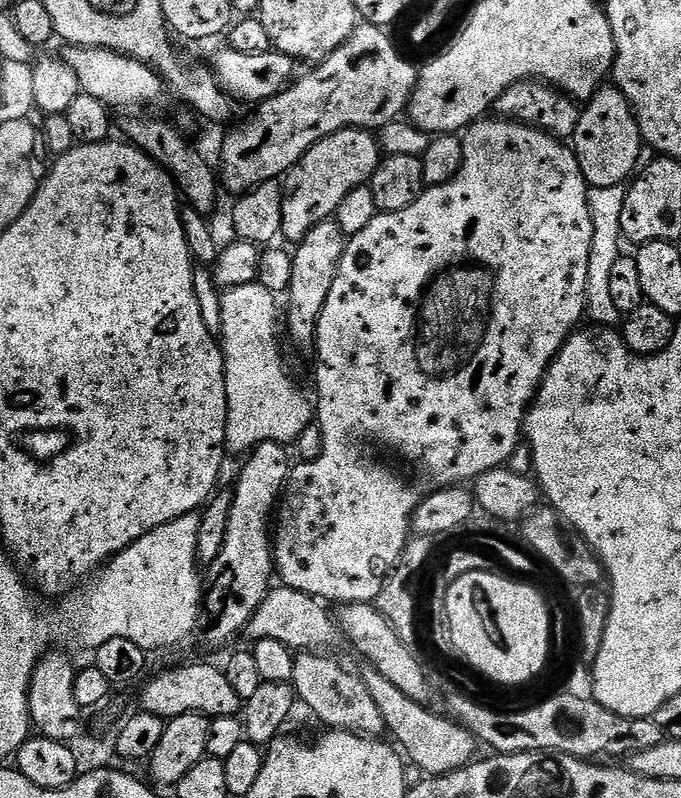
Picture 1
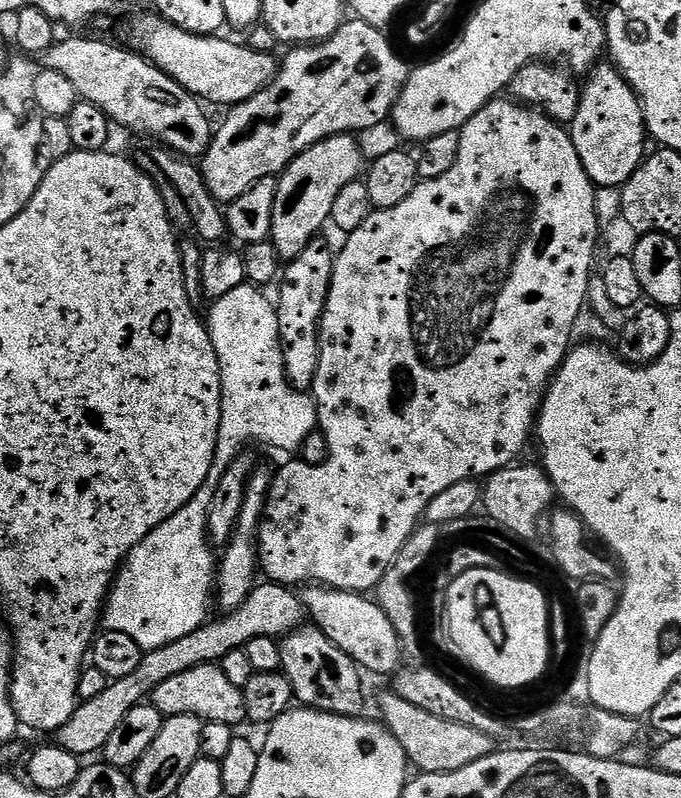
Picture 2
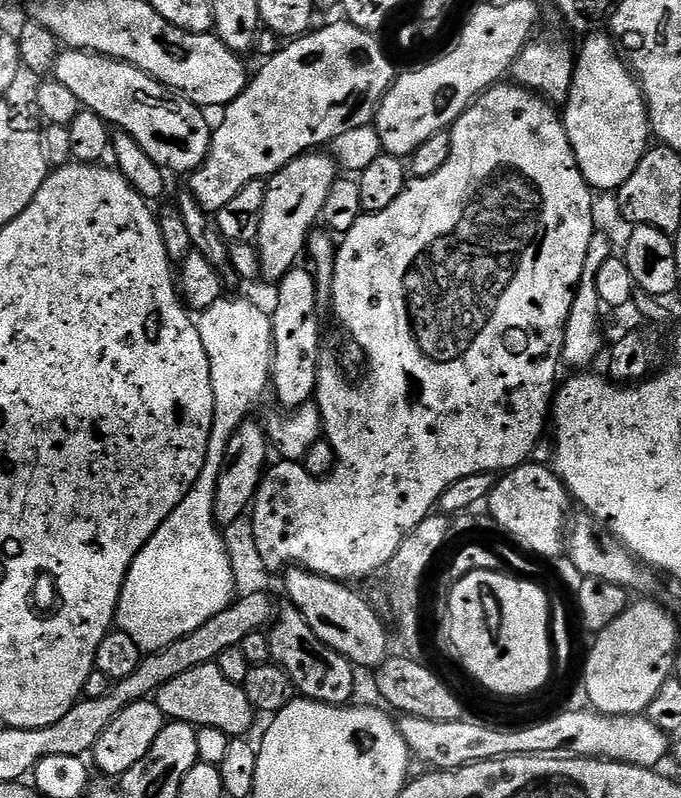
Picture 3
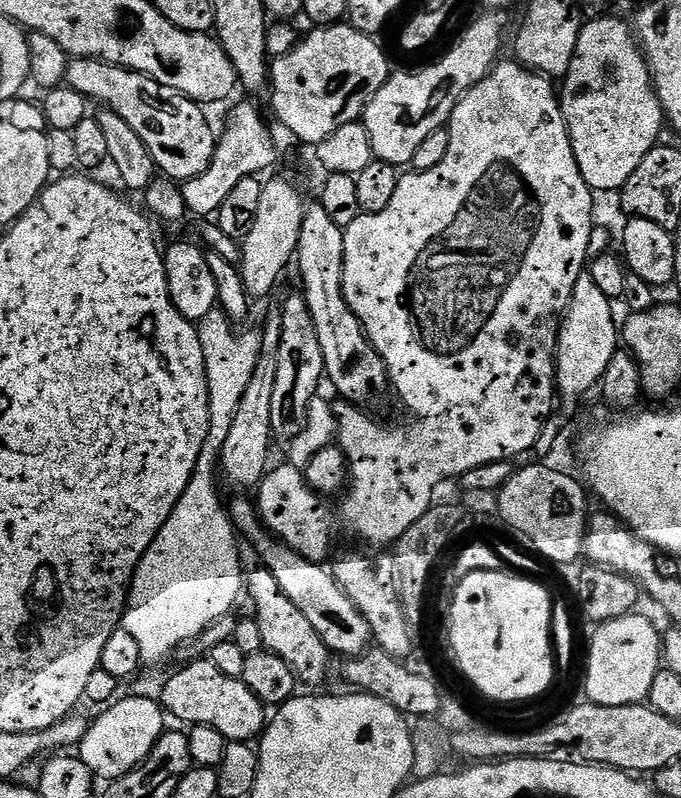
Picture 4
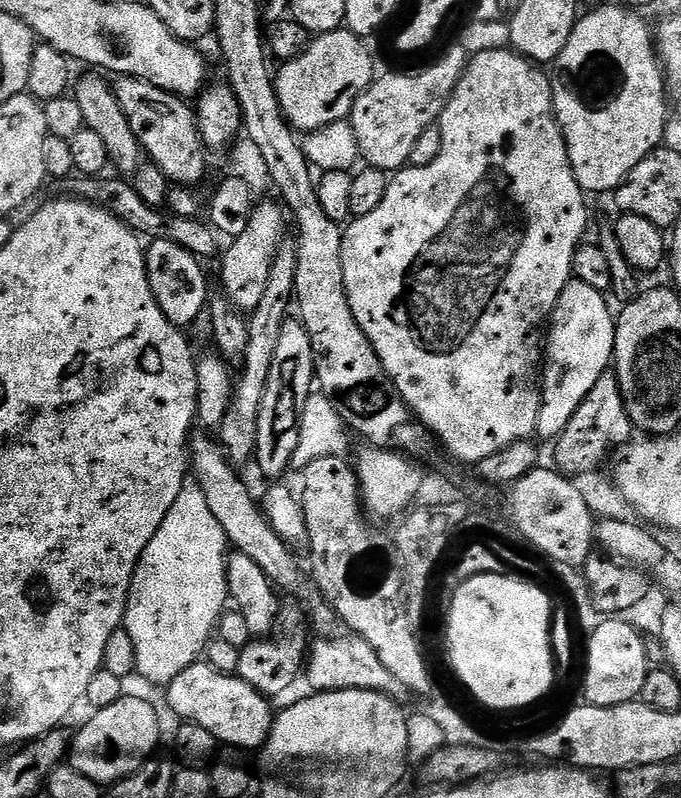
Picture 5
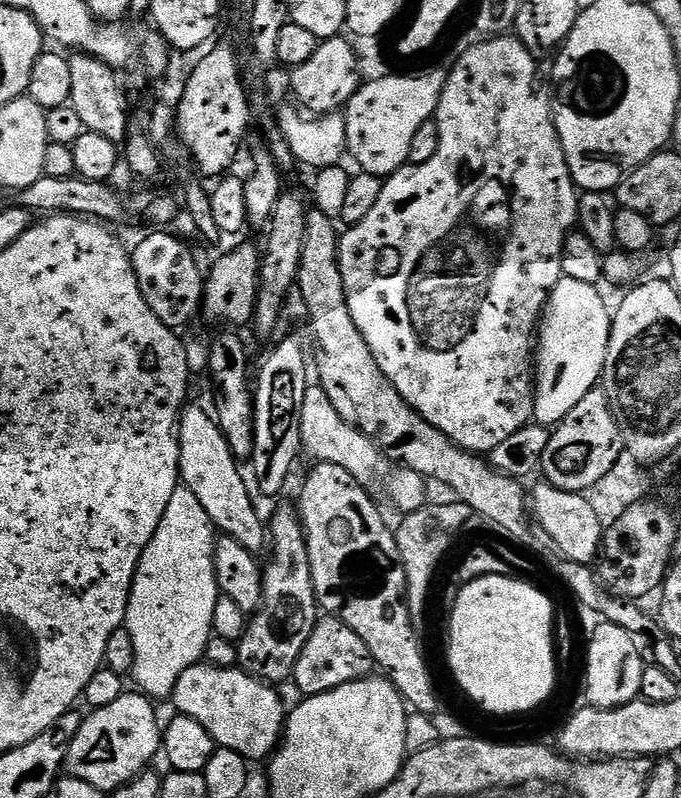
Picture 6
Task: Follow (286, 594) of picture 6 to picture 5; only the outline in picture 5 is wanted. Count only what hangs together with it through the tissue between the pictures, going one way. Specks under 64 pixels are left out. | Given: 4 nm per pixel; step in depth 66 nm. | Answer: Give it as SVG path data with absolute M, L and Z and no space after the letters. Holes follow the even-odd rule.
M285 603L280 609L280 615L276 618L276 626L274 631L267 638L253 639L244 648L238 652L238 666L235 675L241 680L246 681L250 686L254 686L254 690L258 690L262 695L269 698L280 696L283 692L288 692L296 684L296 679L301 679L302 669L306 664L306 653L310 647L310 621L306 615L305 609L299 603Z

